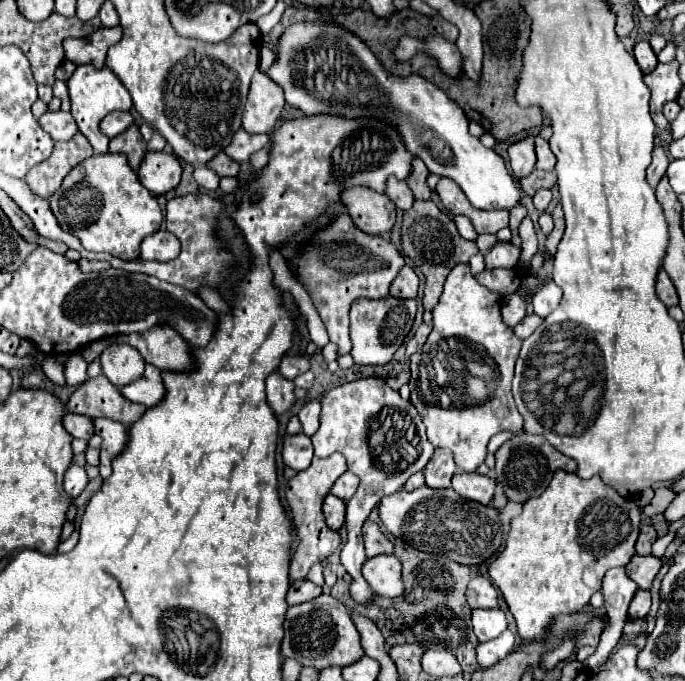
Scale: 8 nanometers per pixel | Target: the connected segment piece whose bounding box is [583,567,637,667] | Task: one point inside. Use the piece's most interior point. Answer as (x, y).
(618, 591)

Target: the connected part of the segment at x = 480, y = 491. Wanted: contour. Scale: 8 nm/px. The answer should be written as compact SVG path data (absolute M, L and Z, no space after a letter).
M455 473L451 487L465 499L489 505L495 491L495 479L477 473Z

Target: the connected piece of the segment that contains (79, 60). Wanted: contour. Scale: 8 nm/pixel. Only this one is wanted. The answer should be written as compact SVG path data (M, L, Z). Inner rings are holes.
M111 27L111 29L97 29L95 33L87 35L87 37L67 37L63 41L65 47L65 57L75 63L75 65L85 65L91 63L95 67L103 67L105 65L105 57L107 57L107 49L117 43L121 39L123 31L119 27Z

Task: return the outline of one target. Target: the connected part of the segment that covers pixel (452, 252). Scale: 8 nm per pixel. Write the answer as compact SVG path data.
M415 201L411 211L403 213L403 225L401 225L401 245L403 253L421 269L425 275L425 291L423 291L423 309L433 311L435 303L439 301L443 293L443 283L449 271L457 263L469 263L473 255L479 253L475 241L465 241L453 223L449 215L445 215L433 201Z

